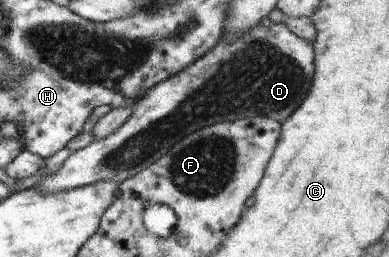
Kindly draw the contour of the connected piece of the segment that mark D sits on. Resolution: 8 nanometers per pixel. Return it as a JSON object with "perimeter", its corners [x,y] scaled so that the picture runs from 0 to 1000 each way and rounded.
{"perimeter":[[[668,93],[656,97],[643,121],[627,125],[622,136],[591,136],[584,121],[576,125],[568,156],[558,167],[553,187],[537,198],[522,226],[514,226],[506,241],[478,265],[470,280],[463,280],[455,296],[422,311],[414,327],[396,335],[380,350],[342,416],[342,444],[329,459],[301,506],[280,518],[278,529],[262,541],[247,541],[221,576],[211,576],[201,588],[185,588],[183,599],[170,615],[167,630],[159,630],[157,654],[144,673],[129,681],[111,681],[85,732],[100,743],[100,755],[147,755],[157,743],[180,743],[195,732],[229,724],[257,708],[285,708],[314,712],[319,700],[357,677],[373,650],[380,650],[391,630],[406,626],[422,599],[432,595],[432,584],[452,556],[460,553],[473,529],[491,521],[512,502],[524,502],[530,490],[550,486],[553,479],[578,471],[607,471],[635,455],[681,455],[710,467],[722,482],[730,479],[746,444],[753,444],[781,393],[781,381],[792,370],[802,311],[807,300],[807,257],[805,257],[805,179],[802,171],[781,160],[776,148],[758,140],[738,105],[735,93],[694,93],[689,109],[671,101]]]}

